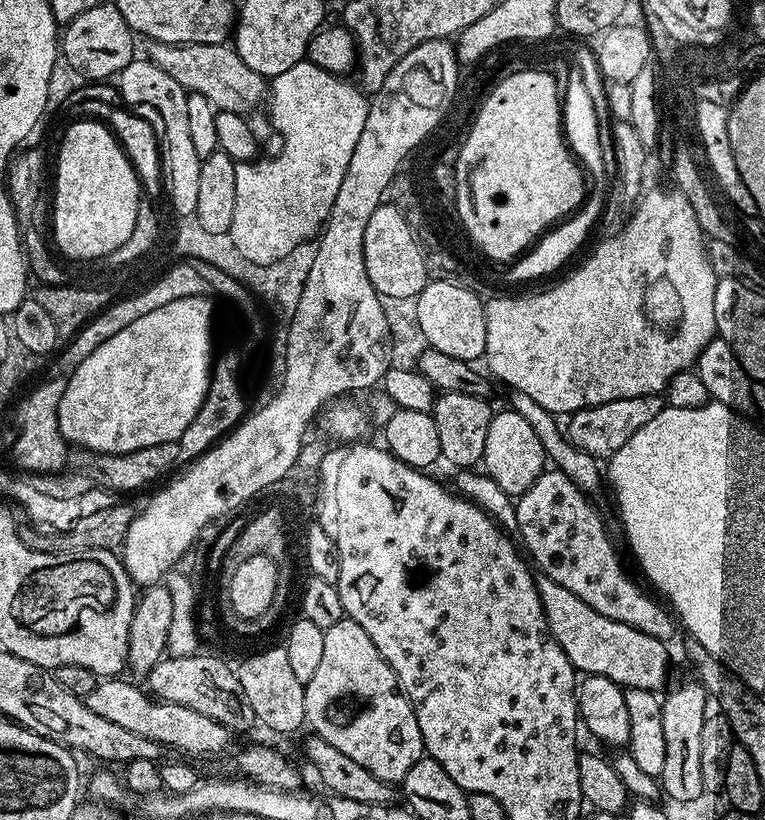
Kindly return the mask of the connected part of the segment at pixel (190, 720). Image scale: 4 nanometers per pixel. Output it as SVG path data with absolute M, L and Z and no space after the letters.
M104 678L90 690L86 703L94 714L102 714L109 722L122 726L122 730L134 730L134 734L142 734L142 738L150 738L164 745L165 749L177 748L180 752L189 752L192 756L212 756L220 752L228 744L230 730L214 718L206 718L206 714L198 714L198 710L190 710L190 706L167 704L165 700L153 698L143 687L131 684L125 678Z

